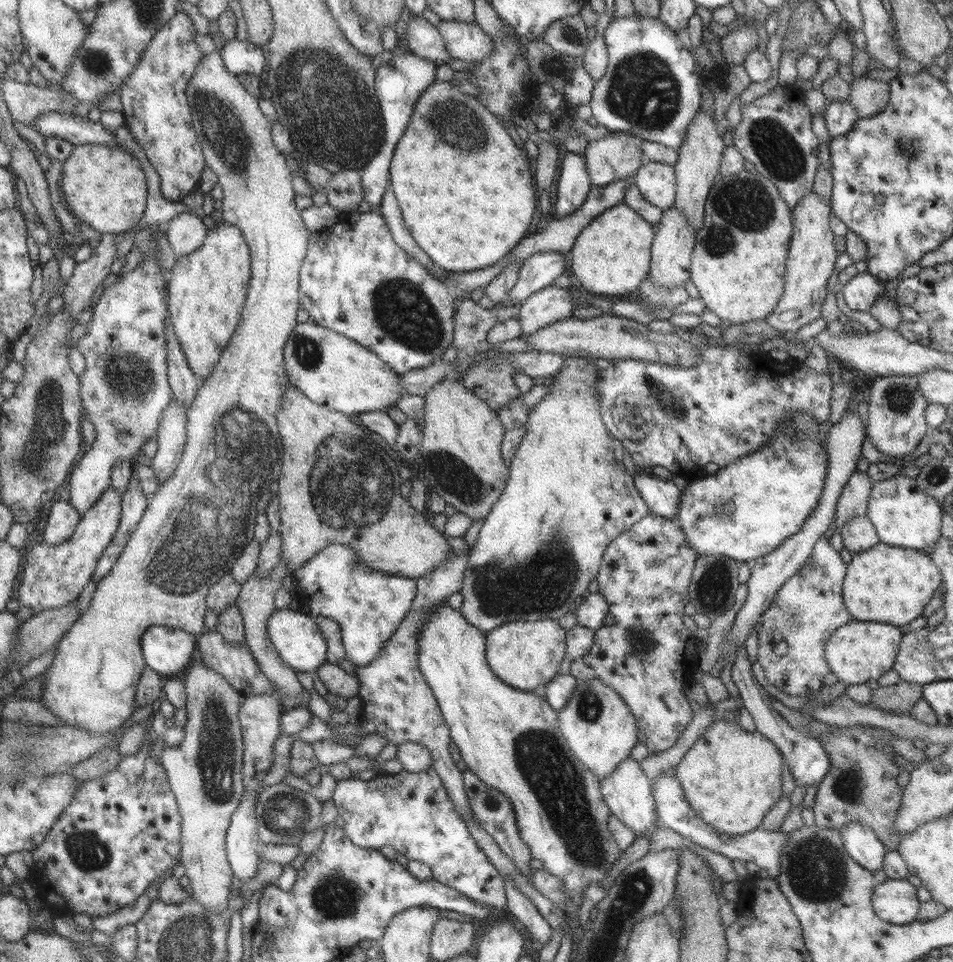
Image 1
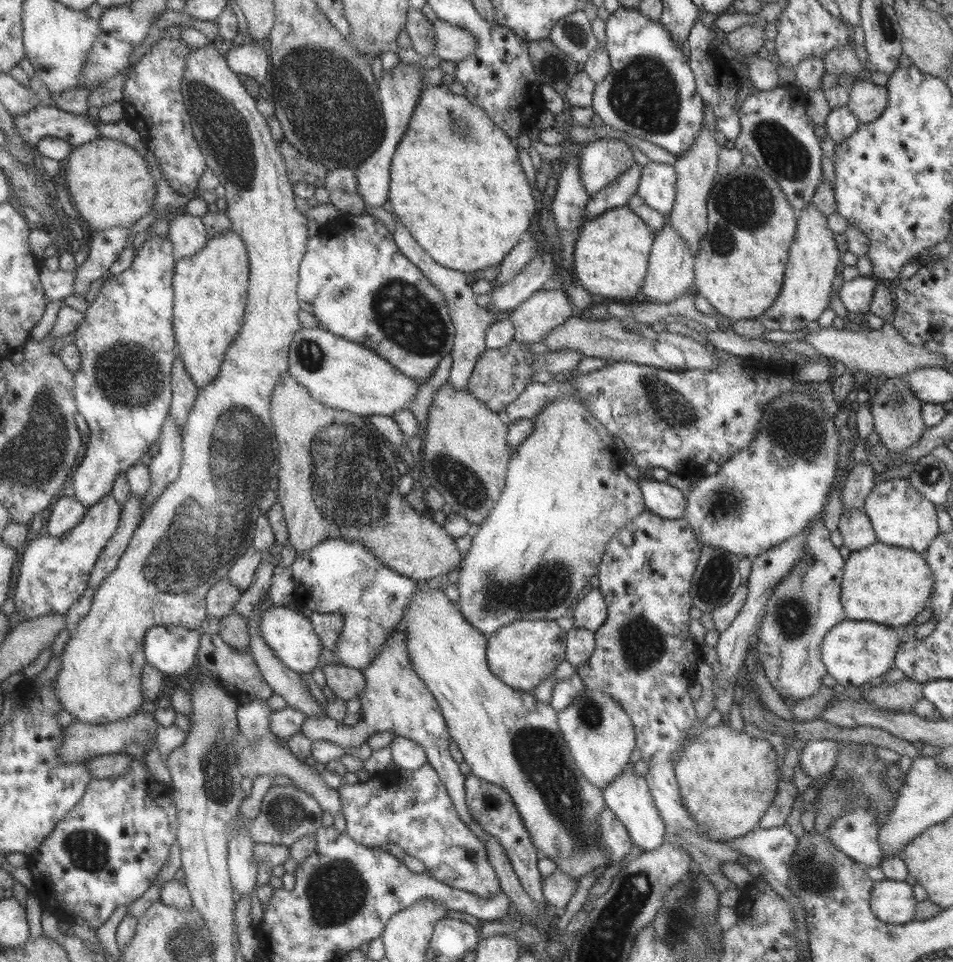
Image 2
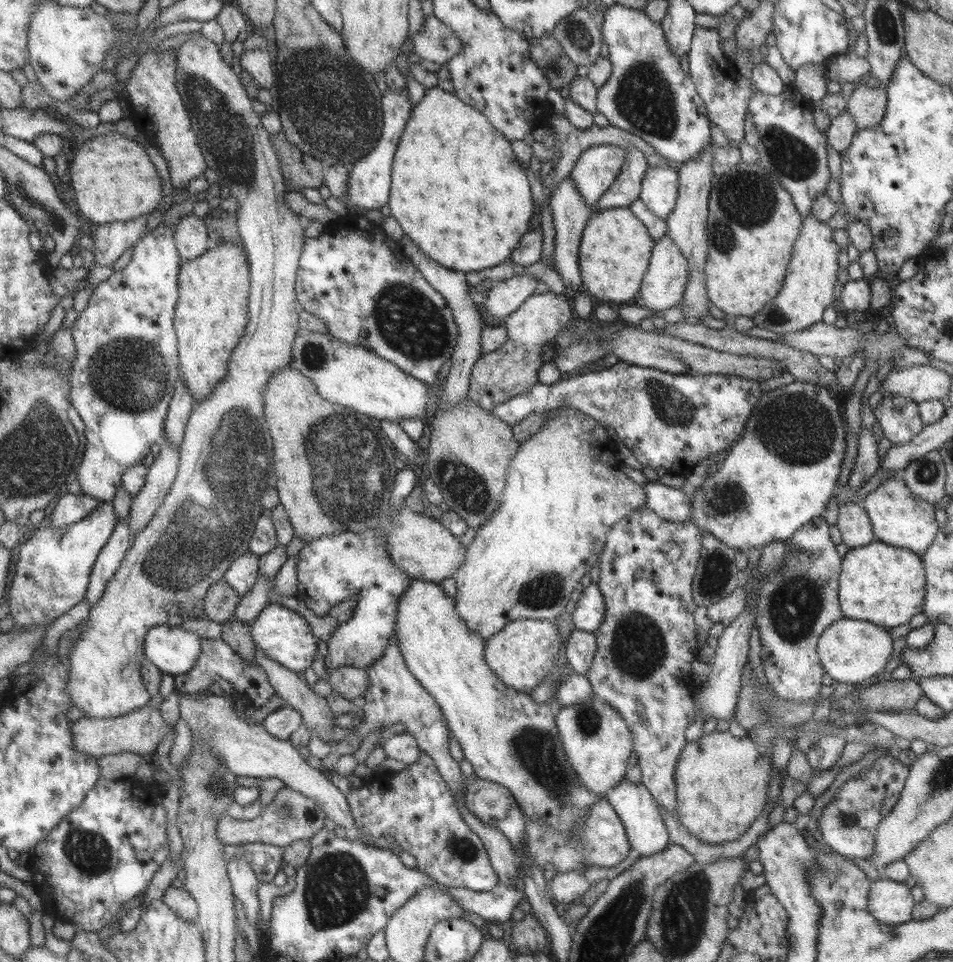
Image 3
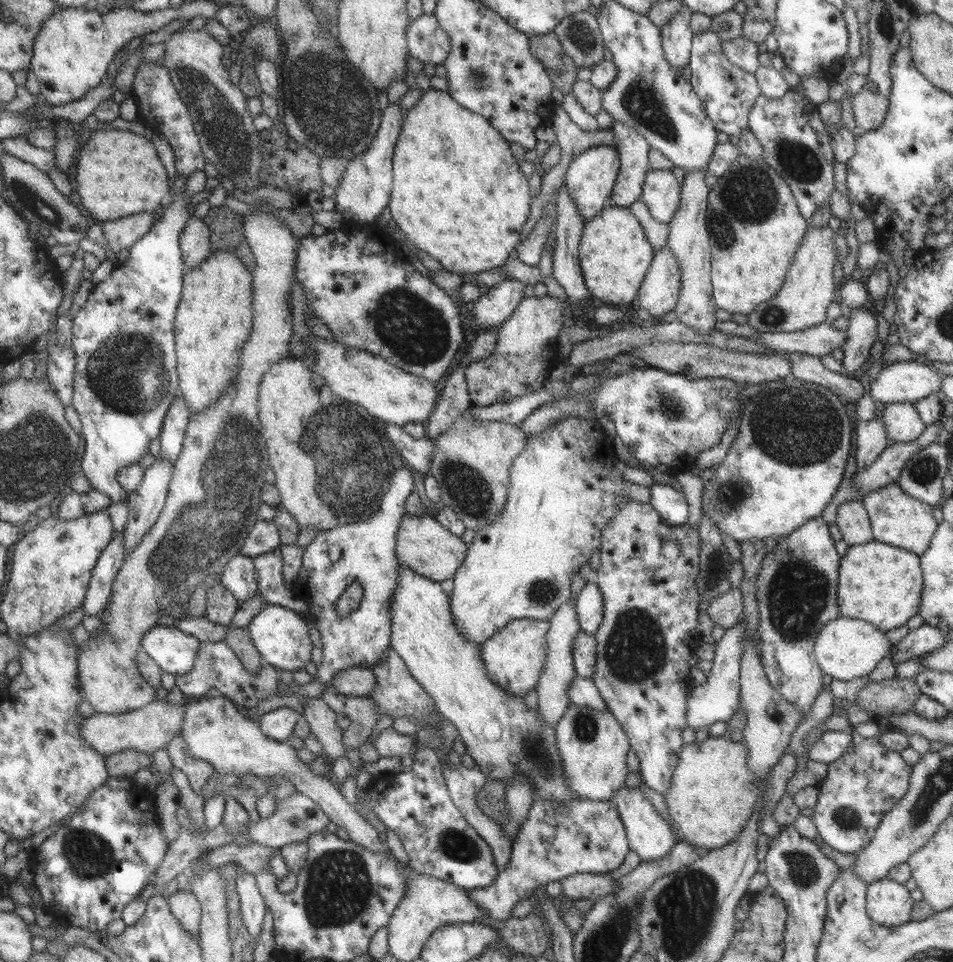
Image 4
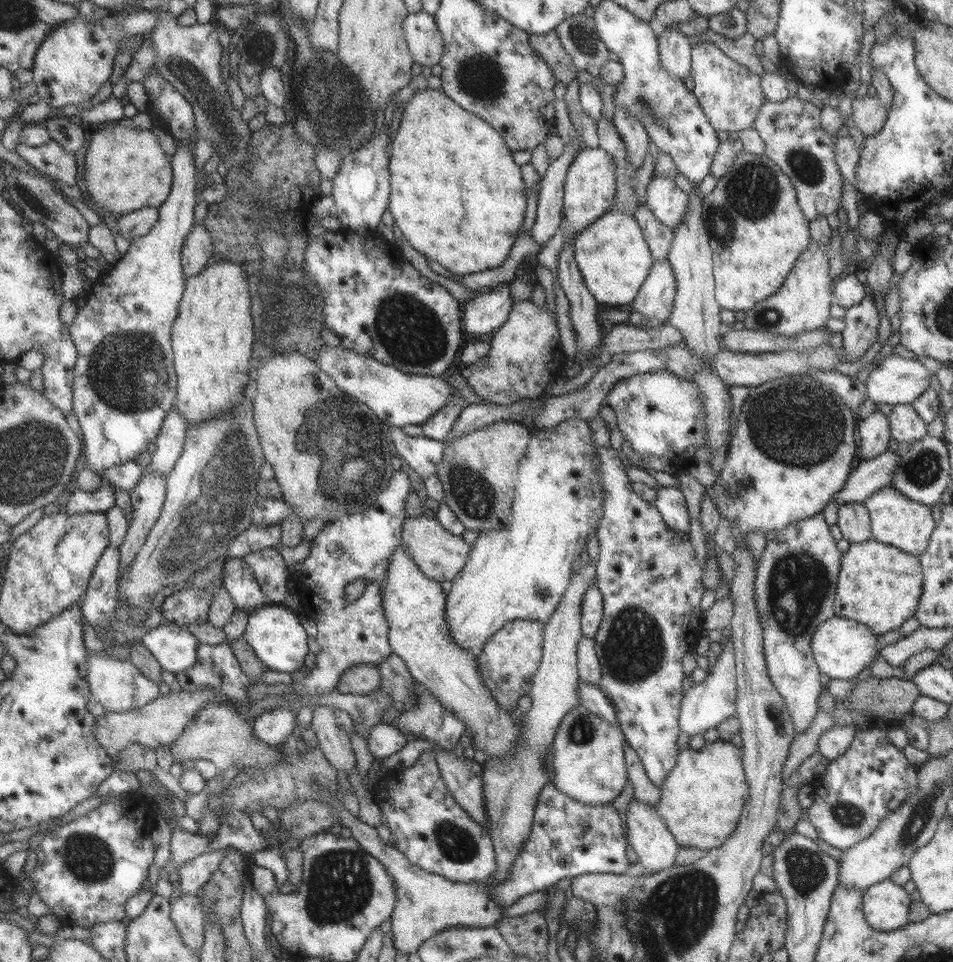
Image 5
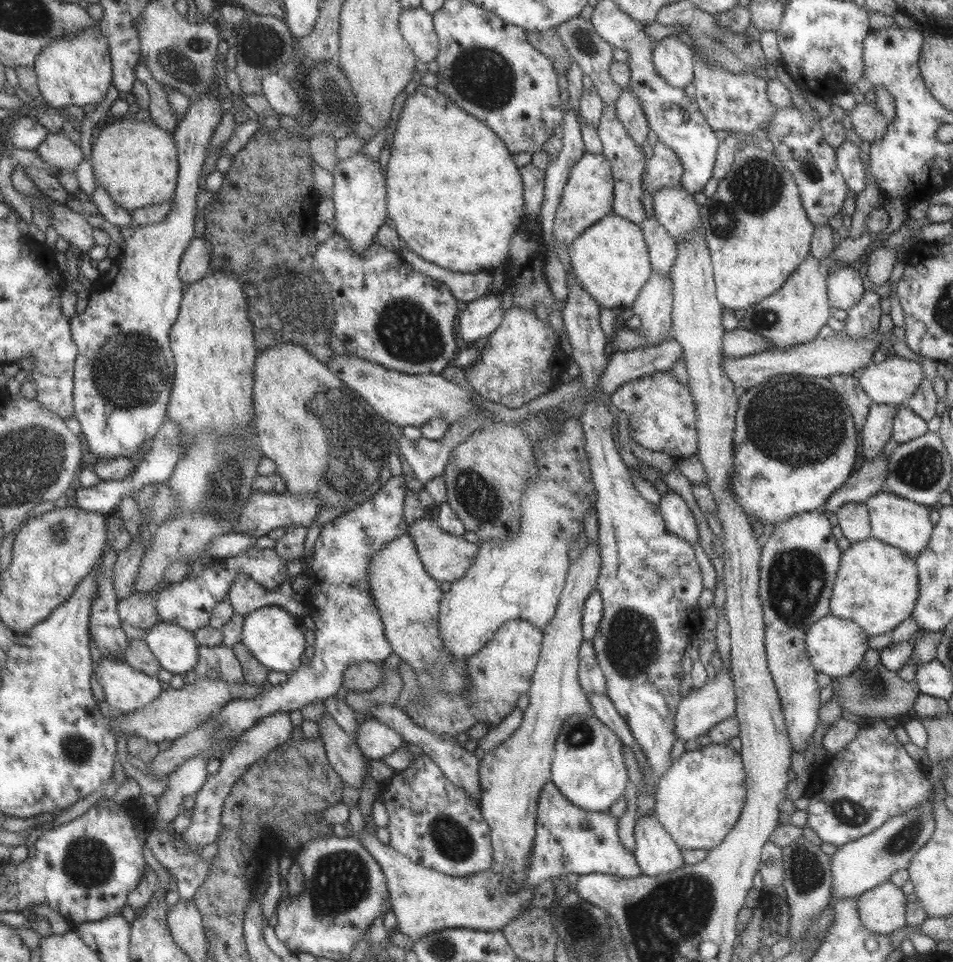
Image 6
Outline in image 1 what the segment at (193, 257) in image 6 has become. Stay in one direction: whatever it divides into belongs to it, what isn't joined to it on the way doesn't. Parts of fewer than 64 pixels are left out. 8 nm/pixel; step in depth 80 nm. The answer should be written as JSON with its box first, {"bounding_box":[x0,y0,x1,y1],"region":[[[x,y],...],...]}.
{"bounding_box":[164,211,207,256],"region":[[[189,211],[179,213],[169,219],[164,228],[168,243],[175,256],[197,250],[207,234],[207,228],[202,218]]]}

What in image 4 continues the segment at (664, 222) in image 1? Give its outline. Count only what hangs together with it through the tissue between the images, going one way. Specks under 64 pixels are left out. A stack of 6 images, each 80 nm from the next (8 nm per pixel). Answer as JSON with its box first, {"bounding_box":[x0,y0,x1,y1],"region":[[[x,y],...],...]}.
{"bounding_box":[634,245,681,318],"region":[[[665,245],[654,252],[649,268],[645,271],[634,301],[635,308],[643,308],[659,318],[675,308],[681,284],[678,260]]]}

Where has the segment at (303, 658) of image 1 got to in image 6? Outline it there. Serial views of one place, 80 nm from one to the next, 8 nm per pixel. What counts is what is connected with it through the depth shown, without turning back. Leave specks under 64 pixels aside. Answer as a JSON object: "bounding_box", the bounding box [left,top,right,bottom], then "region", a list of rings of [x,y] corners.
{"bounding_box":[240,605,306,676],"region":[[[275,605],[262,606],[244,616],[240,642],[265,669],[284,672],[287,676],[301,665],[301,654],[306,646],[299,617]]]}

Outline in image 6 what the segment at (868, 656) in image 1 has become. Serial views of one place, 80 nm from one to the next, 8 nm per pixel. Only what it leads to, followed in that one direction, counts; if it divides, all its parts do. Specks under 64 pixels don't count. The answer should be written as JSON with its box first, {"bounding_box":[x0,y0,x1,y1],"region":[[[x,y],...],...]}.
{"bounding_box":[805,616,867,680],"region":[[[823,616],[809,626],[805,633],[805,648],[809,662],[817,673],[826,674],[831,680],[849,676],[857,671],[862,664],[863,654],[867,650],[867,635],[865,631],[850,620],[841,620],[836,616]]]}

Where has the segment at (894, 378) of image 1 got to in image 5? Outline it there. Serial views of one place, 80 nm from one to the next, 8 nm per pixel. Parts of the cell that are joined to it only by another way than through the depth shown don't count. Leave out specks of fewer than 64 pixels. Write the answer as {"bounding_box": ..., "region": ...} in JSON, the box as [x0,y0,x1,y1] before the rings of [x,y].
{"bounding_box":[887,403,928,446],"region":[[[911,403],[893,406],[887,416],[887,423],[891,430],[889,435],[901,446],[921,441],[927,435],[928,426],[915,413]]]}

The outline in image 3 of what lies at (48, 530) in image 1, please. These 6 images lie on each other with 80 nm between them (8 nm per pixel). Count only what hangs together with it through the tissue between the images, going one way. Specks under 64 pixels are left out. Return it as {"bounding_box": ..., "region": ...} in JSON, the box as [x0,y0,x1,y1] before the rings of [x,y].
{"bounding_box":[49,492,101,529],"region":[[[63,492],[57,500],[49,519],[49,526],[60,529],[64,525],[79,522],[85,518],[101,500],[95,500],[86,494]]]}

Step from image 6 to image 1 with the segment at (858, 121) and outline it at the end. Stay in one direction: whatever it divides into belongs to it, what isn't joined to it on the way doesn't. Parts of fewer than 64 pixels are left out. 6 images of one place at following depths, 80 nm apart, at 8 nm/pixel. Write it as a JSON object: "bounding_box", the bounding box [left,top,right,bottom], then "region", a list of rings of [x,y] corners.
{"bounding_box":[848,77,890,118],"region":[[[859,77],[850,82],[848,101],[853,105],[858,118],[867,118],[881,112],[890,97],[889,82],[868,77]]]}

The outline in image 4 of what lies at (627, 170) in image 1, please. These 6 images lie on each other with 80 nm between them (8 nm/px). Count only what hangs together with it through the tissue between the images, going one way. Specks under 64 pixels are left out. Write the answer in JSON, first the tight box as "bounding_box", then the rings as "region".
{"bounding_box":[564,145,620,221],"region":[[[603,145],[587,148],[569,163],[564,178],[565,190],[571,203],[577,207],[578,213],[586,221],[593,218],[603,207],[608,206],[619,165],[620,158],[616,147]]]}

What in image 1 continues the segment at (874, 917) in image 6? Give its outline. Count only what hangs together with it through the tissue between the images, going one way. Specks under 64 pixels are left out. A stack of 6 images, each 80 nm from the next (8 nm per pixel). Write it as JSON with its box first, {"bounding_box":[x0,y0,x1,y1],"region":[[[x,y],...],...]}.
{"bounding_box":[871,879,919,925],"region":[[[886,879],[881,884],[875,884],[871,896],[871,906],[875,916],[893,925],[907,925],[914,922],[919,911],[919,900],[915,892],[913,884],[909,884],[905,879]]]}

